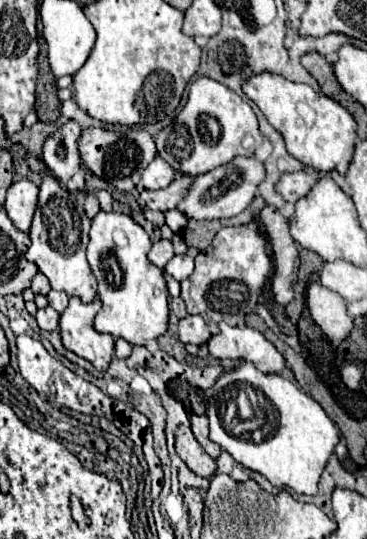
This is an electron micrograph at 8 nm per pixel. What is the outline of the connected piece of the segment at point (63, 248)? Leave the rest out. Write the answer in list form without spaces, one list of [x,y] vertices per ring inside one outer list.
[[[46,175],[40,185],[38,207],[30,227],[32,245],[26,251],[26,259],[36,263],[38,269],[48,277],[52,289],[80,297],[84,303],[96,299],[96,277],[86,259],[90,219],[84,213],[80,197],[66,191],[54,177]]]

